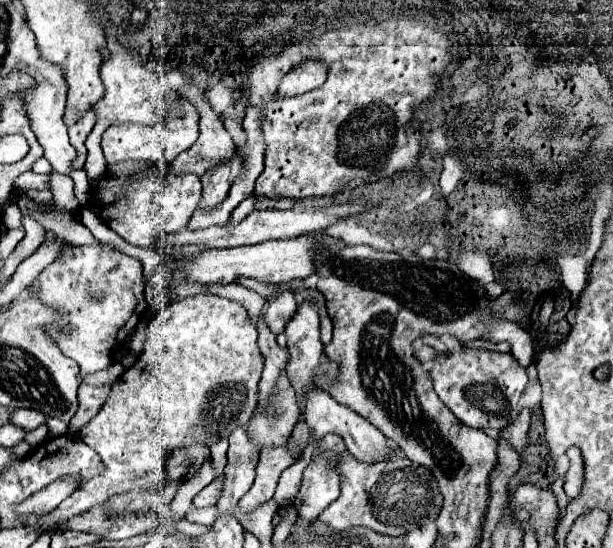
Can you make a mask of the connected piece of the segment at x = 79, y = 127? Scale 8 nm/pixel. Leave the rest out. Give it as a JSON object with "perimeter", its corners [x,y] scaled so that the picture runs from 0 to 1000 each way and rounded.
{"perimeter":[[[145,197],[132,208],[132,215],[113,230],[113,252],[116,252],[116,263],[126,270],[129,277],[129,288],[126,288],[126,303],[122,307],[132,307],[139,299],[139,288],[142,288],[142,270],[139,270],[139,252],[142,245],[152,237],[155,230],[155,201]]]}

